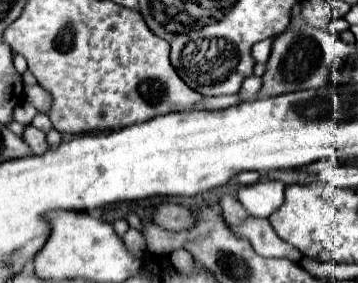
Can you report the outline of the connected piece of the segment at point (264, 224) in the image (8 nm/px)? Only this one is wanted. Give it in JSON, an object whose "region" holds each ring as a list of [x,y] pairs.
{"region":[[[248,217],[236,229],[232,229],[236,237],[244,237],[250,241],[252,249],[258,251],[264,257],[286,257],[290,261],[300,261],[302,255],[290,247],[286,241],[282,241],[274,229],[270,227],[268,219],[258,219],[258,217]]]}

